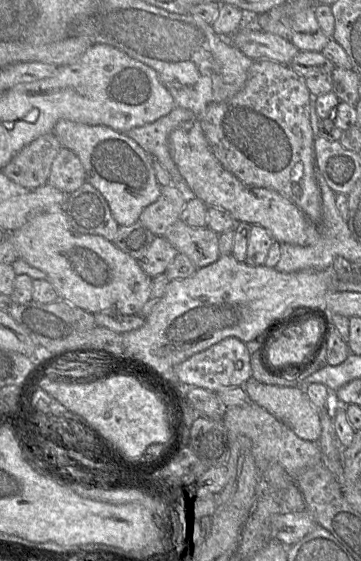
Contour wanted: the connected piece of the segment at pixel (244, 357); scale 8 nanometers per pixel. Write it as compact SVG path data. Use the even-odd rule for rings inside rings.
M235 337L225 338L176 366L178 383L182 387L196 386L212 392L226 387L244 386L252 377L250 358L246 343Z

